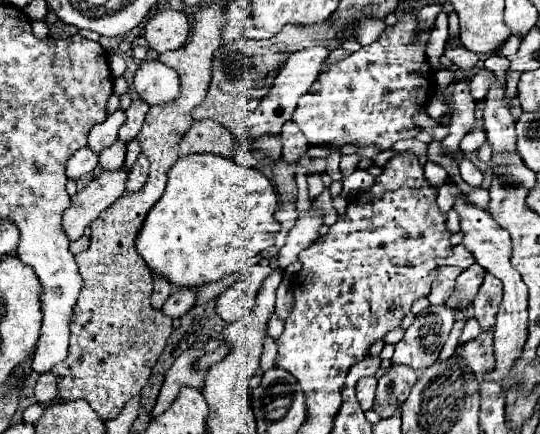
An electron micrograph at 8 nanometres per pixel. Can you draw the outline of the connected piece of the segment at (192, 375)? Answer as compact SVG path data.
M191 348L191 350L185 350L185 352L173 362L173 366L169 368L169 372L167 372L167 376L165 376L165 380L163 380L163 386L161 386L161 392L159 392L159 396L157 396L155 408L151 410L151 416L153 416L153 418L159 416L159 414L163 414L163 410L167 410L167 408L173 404L173 400L177 398L181 386L187 384L187 386L193 386L193 388L201 388L203 378L205 378L205 372L197 372L197 370L193 368L193 362L195 362L197 358L201 358L203 354L205 354L203 350Z

